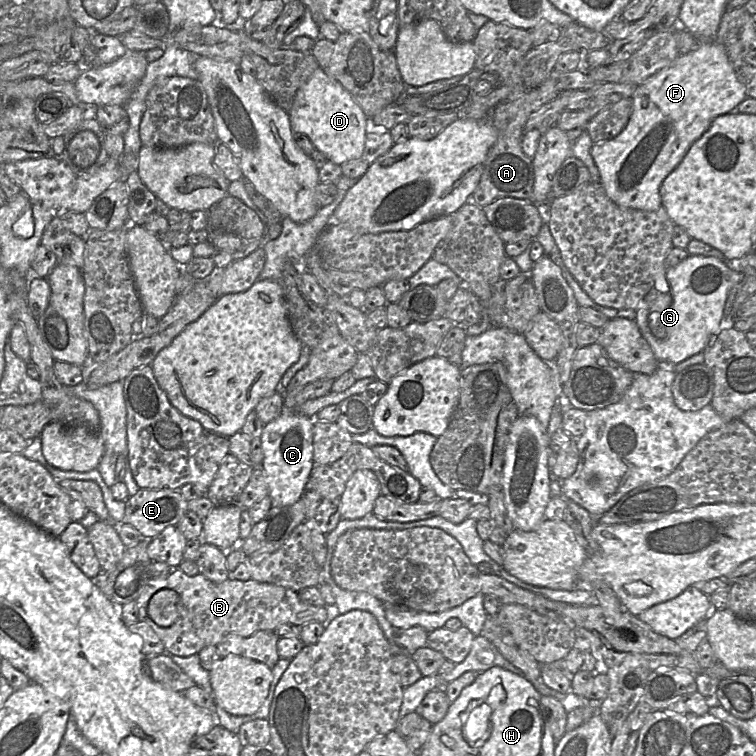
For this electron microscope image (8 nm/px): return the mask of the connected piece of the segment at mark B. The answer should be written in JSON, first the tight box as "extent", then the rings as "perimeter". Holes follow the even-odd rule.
{"extent":[136,569,329,657],"perimeter":[[[176,569],[165,579],[149,579],[136,602],[139,621],[146,621],[151,626],[168,653],[183,657],[197,654],[208,645],[216,646],[228,634],[249,637],[260,630],[275,631],[281,624],[303,626],[309,622],[326,624],[329,621],[326,607],[304,603],[298,593],[291,589],[252,579],[227,579],[222,583],[214,583],[201,574],[187,576],[180,569]],[[163,589],[176,591],[182,601],[181,615],[170,627],[158,626],[148,614],[151,597]]]}

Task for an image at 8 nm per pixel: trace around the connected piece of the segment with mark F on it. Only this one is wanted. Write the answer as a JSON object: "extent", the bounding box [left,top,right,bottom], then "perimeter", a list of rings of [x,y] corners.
{"extent":[591,40,746,212],"perimeter":[[[715,40],[700,42],[695,50],[679,55],[671,66],[652,75],[637,87],[632,96],[632,114],[625,129],[612,140],[591,148],[600,184],[608,198],[627,209],[647,212],[660,209],[660,187],[666,177],[679,165],[691,145],[705,133],[712,121],[730,113],[746,97],[745,87],[737,79],[724,47]]]}

